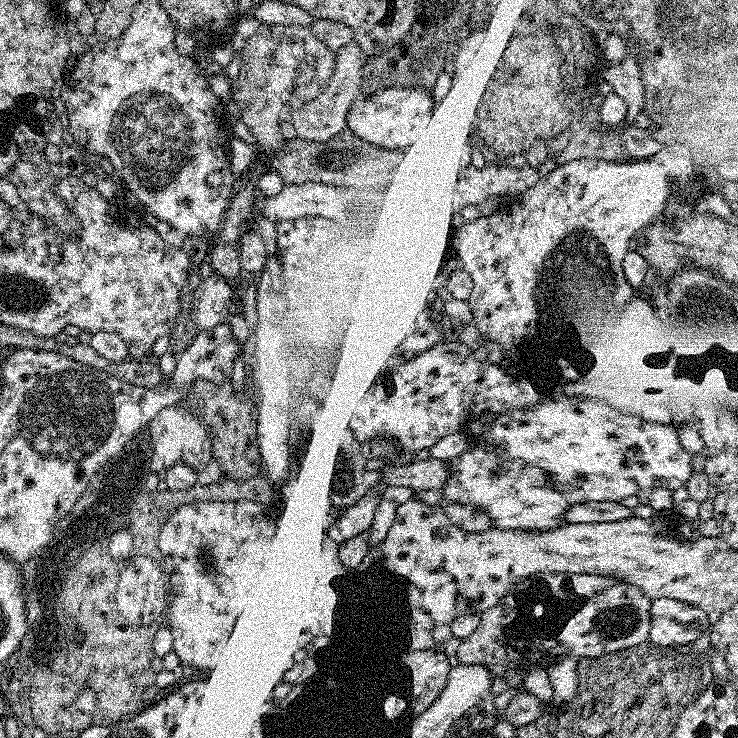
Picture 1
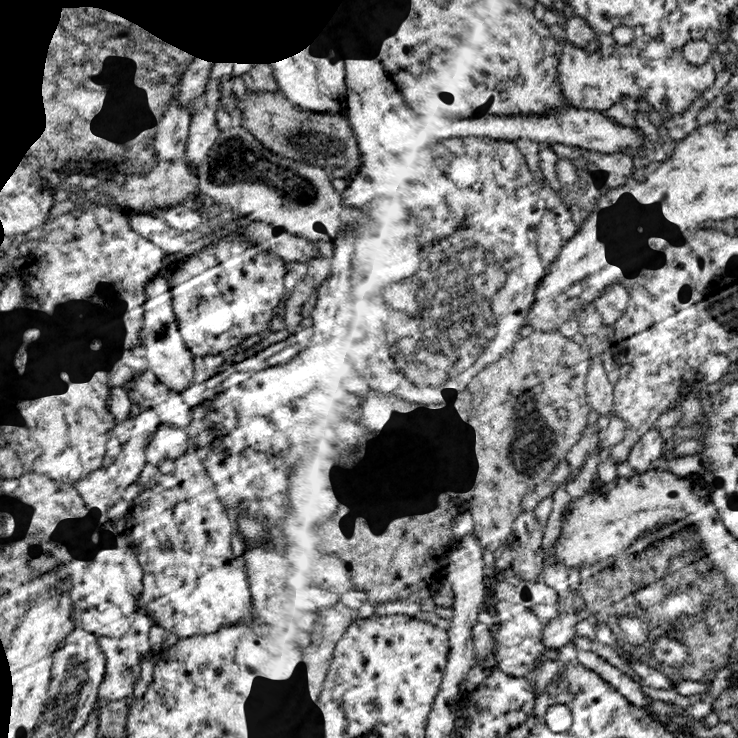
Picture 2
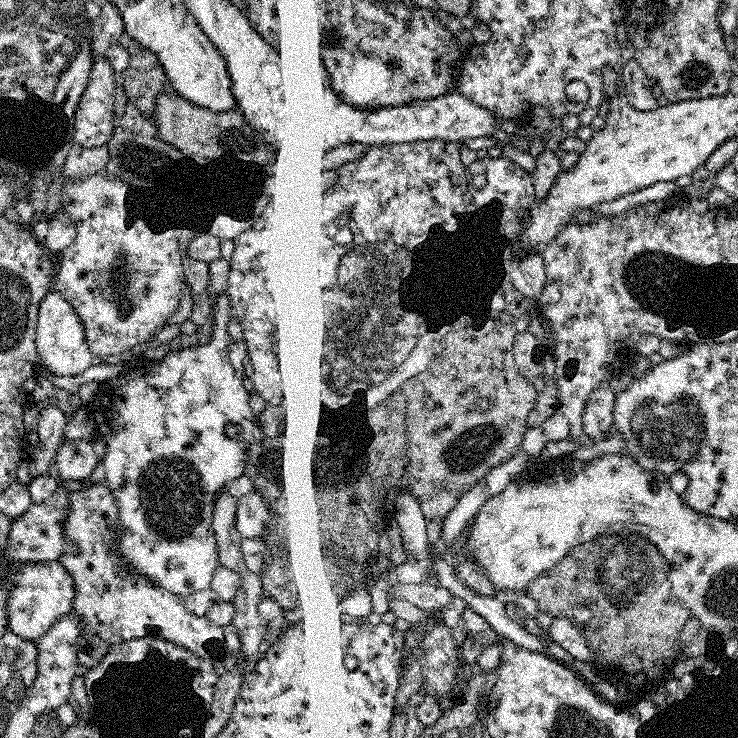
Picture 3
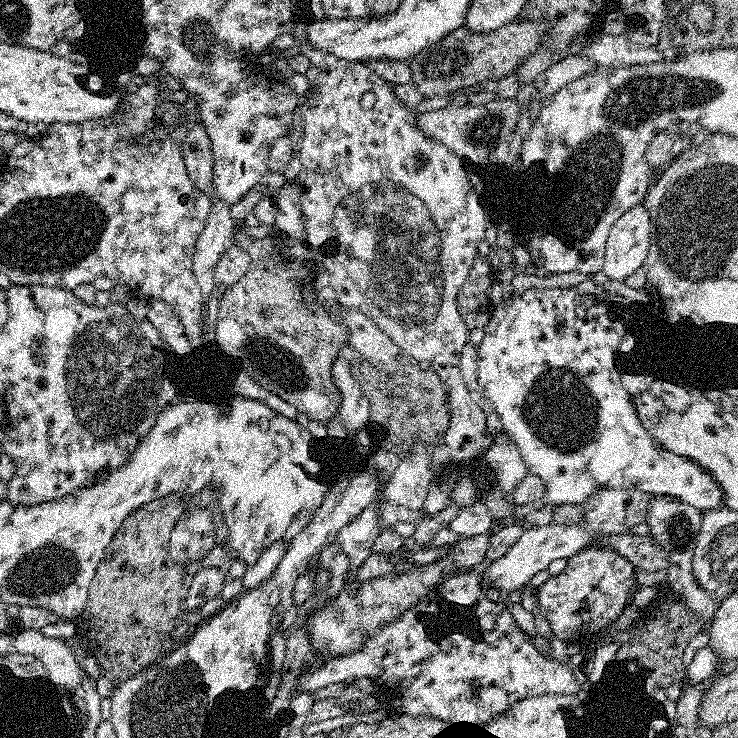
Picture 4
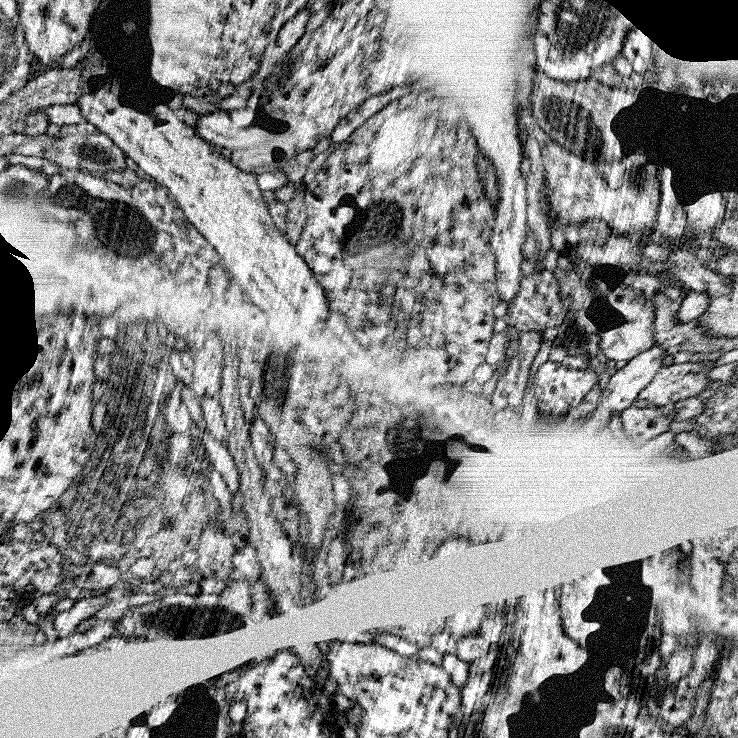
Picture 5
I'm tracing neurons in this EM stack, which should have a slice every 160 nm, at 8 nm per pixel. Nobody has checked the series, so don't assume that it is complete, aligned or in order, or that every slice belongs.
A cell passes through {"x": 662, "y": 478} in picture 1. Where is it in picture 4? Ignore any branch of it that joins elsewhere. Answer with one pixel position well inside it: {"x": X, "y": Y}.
{"x": 547, "y": 362}

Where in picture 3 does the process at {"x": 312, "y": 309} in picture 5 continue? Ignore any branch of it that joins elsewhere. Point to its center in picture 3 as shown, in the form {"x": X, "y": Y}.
{"x": 636, "y": 149}

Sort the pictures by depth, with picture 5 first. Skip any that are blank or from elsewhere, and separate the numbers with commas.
5, 2, 3, 4, 1

